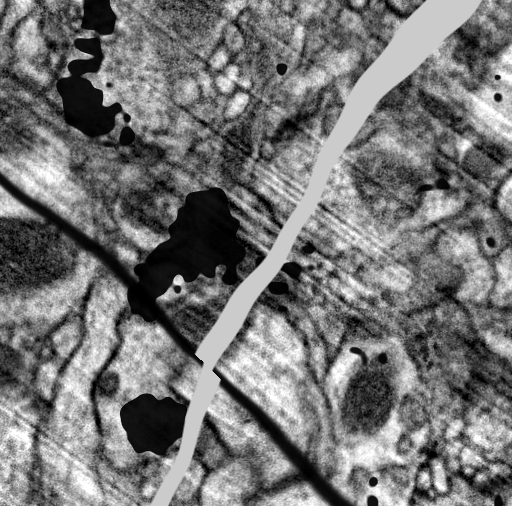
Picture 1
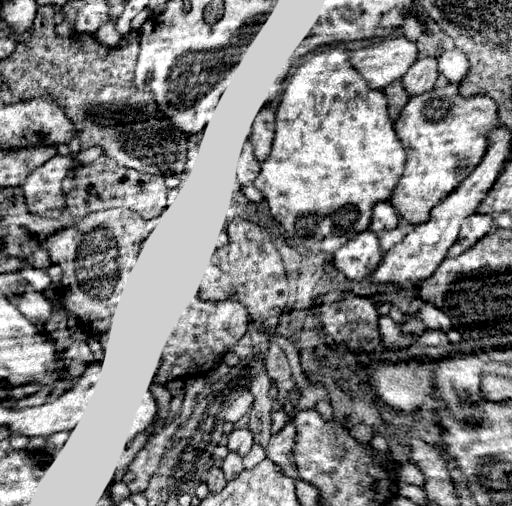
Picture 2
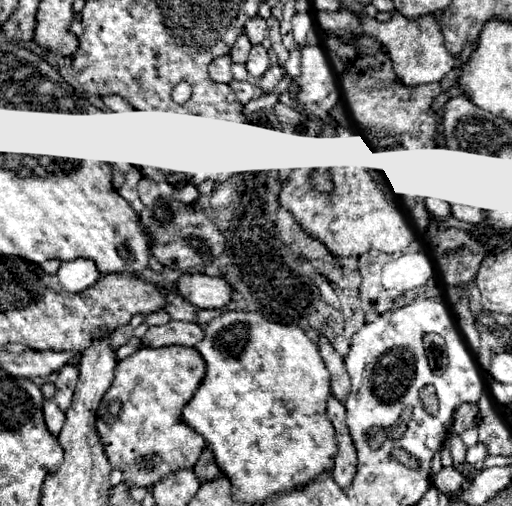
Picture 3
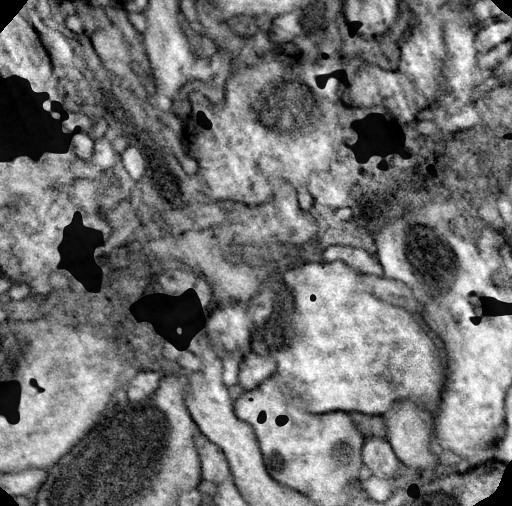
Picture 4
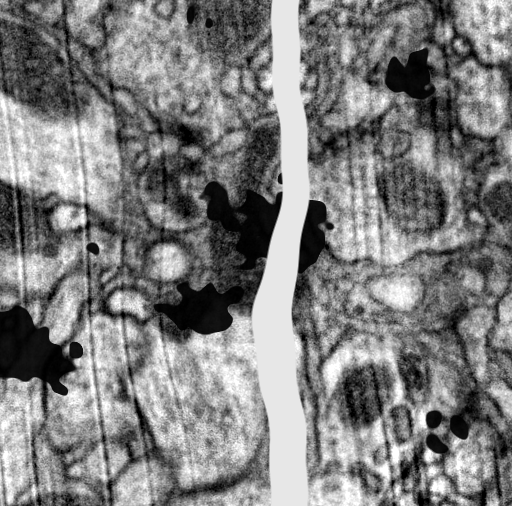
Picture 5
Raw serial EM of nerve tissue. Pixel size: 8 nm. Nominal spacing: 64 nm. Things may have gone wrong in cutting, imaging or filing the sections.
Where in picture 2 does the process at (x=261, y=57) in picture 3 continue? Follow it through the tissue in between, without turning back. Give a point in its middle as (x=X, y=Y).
(x=239, y=440)

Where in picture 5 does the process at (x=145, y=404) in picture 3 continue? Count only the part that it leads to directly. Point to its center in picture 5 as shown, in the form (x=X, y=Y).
(x=84, y=381)

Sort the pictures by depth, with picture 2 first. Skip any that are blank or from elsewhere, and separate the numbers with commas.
2, 4, 1, 5, 3

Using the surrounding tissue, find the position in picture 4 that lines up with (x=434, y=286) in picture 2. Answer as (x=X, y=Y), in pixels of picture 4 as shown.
(x=169, y=398)

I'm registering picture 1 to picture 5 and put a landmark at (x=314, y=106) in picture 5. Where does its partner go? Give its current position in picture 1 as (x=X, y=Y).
(x=254, y=104)

